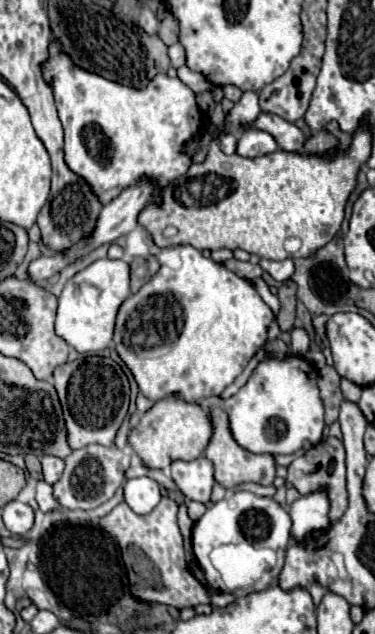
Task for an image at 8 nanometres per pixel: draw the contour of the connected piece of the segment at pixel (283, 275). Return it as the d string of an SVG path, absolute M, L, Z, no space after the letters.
M262 258L260 266L262 266L262 270L266 270L278 282L286 282L294 274L292 258L286 258L286 260L266 260L266 258Z

